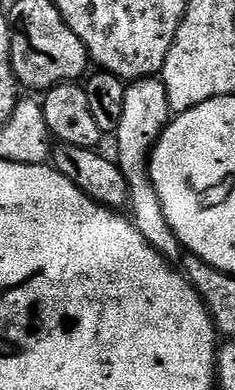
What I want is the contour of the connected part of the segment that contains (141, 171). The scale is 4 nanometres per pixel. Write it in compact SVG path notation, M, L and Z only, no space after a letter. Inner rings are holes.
M160 79L132 82L125 90L123 120L119 123L115 134L117 140L115 160L123 171L123 179L127 179L129 184L128 206L133 209L133 213L131 212L133 226L139 231L139 235L143 235L143 239L147 239L147 243L151 243L156 253L163 255L170 263L177 263L182 260L183 246L175 235L171 223L167 223L167 215L163 215L163 203L159 203L159 195L149 177L149 158L153 146L161 138L161 132L165 130L170 120L165 84Z

